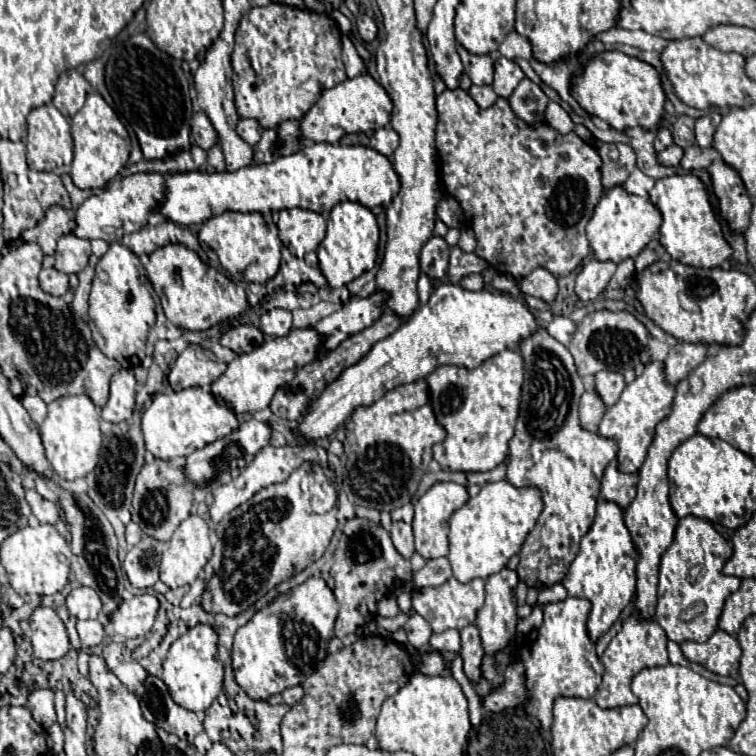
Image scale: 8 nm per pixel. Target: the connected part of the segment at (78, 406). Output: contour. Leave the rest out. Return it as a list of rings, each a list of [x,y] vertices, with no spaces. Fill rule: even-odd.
[[[86,394],[62,396],[48,404],[48,416],[40,426],[46,458],[62,480],[76,480],[92,472],[100,458],[102,434],[98,424],[98,412],[94,402]]]

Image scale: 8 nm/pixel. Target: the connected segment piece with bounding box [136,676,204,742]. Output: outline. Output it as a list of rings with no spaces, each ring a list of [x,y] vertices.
[[[146,678],[146,682],[136,690],[136,696],[140,700],[144,718],[148,722],[154,722],[154,726],[158,728],[176,734],[178,738],[188,742],[194,742],[194,738],[204,730],[200,716],[178,706],[160,678]]]

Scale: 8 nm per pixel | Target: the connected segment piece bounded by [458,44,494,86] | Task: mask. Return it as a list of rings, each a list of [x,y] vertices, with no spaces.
[[[458,44],[458,54],[462,58],[464,64],[464,72],[470,76],[470,80],[476,86],[482,84],[492,84],[492,76],[494,76],[494,62],[490,60],[490,56],[474,56],[470,54],[464,46]]]

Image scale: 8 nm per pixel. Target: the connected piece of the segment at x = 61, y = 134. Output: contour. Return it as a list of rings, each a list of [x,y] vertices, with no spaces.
[[[50,104],[28,114],[28,166],[32,170],[68,168],[72,162],[72,136],[68,120]]]

